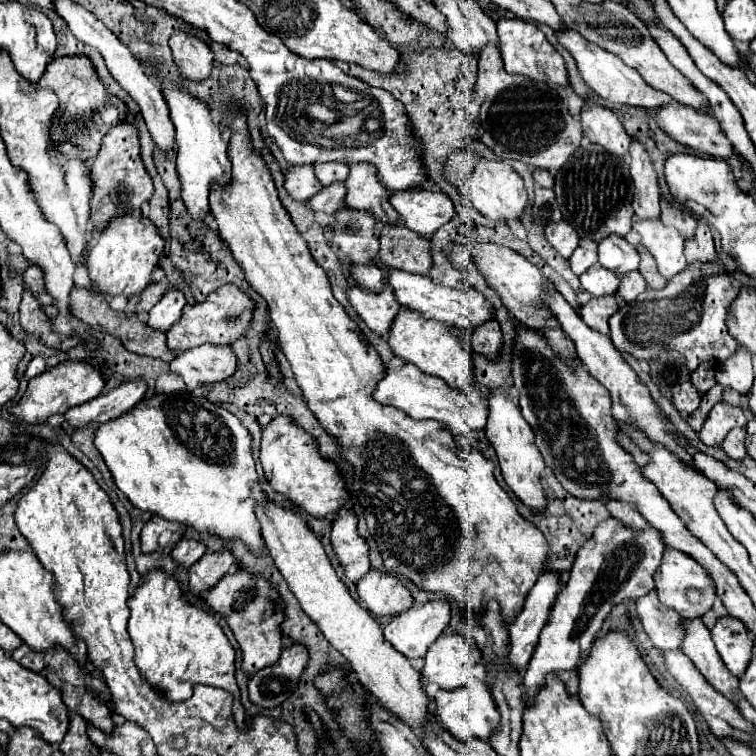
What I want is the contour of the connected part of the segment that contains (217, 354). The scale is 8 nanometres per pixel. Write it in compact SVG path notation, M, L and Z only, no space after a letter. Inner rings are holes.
M202 345L174 357L170 371L180 375L190 391L206 383L218 383L234 375L236 355L228 345Z

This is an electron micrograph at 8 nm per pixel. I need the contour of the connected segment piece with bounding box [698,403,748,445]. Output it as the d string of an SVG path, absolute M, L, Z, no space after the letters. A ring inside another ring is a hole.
M718 403L712 407L698 437L704 445L720 445L730 429L746 427L746 421L748 419L740 407L734 407L728 403Z

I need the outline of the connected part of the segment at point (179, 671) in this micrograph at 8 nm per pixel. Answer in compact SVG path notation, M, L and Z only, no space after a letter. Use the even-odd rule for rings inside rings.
M150 571L128 601L128 607L128 633L134 643L134 661L142 679L156 687L170 703L190 699L196 685L226 689L234 697L234 721L240 729L246 729L246 711L240 703L240 689L234 679L236 653L216 619L202 609L192 607L182 597L178 583L160 571Z

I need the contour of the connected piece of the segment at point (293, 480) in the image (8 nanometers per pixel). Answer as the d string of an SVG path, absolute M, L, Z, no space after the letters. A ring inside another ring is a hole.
M272 419L264 429L260 463L272 489L288 497L294 505L302 507L316 519L334 519L334 515L348 505L348 491L338 475L336 465L322 459L314 439L310 439L310 435L306 435L306 431L300 427L294 427L290 419Z

